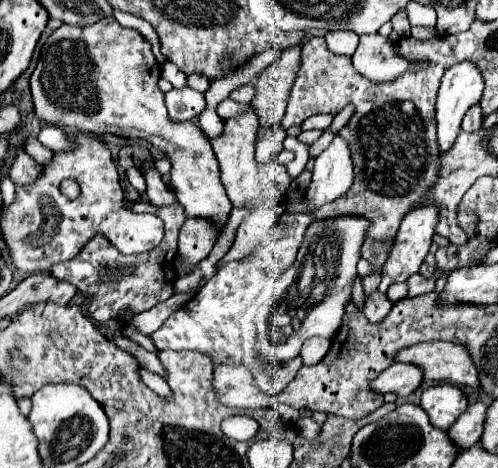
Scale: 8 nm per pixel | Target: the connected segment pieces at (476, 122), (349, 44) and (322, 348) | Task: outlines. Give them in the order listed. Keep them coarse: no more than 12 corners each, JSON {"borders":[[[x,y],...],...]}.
{"borders":[[[476,104],[462,120],[462,132],[482,128],[482,112]],[[328,32],[328,48],[352,56],[360,40],[352,32]],[[308,338],[302,344],[300,358],[314,366],[324,358],[330,340]]]}

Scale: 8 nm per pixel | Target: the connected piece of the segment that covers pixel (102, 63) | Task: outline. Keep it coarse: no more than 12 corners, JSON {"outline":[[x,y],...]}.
{"outline":[[114,16],[60,26],[32,78],[48,124],[150,142],[186,216],[226,222],[218,160],[170,120]]}

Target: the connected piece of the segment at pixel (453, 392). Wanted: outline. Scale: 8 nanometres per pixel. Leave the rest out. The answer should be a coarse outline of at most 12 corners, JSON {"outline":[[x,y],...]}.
{"outline":[[436,384],[420,406],[432,426],[448,430],[466,410],[458,386]]}

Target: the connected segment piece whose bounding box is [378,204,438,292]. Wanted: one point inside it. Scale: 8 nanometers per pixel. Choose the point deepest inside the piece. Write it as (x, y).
(414, 237)

